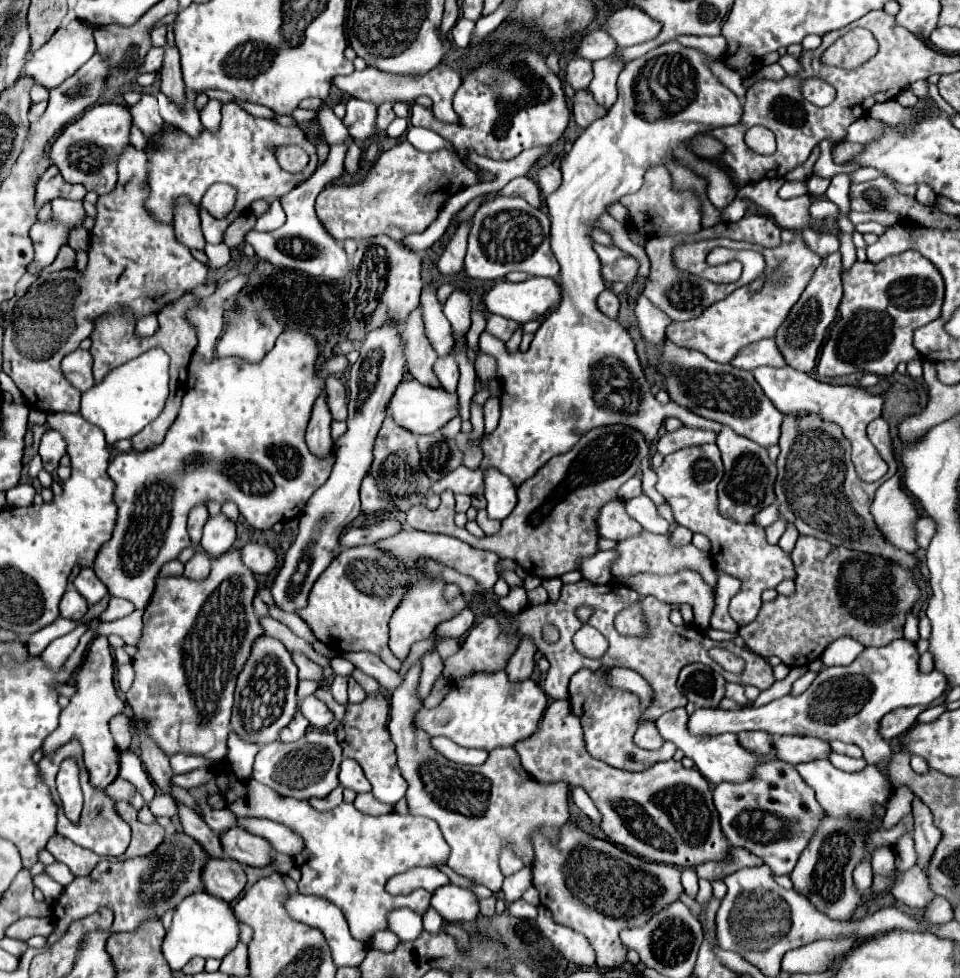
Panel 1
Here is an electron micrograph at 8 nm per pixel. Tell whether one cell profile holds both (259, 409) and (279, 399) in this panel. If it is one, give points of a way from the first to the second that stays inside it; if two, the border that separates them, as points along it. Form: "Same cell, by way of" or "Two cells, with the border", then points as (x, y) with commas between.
Same cell, by way of (270, 408)

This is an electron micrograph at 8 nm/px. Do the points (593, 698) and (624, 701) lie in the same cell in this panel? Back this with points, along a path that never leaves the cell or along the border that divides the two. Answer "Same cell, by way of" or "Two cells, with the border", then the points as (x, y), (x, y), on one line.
Same cell, by way of (597, 713)

